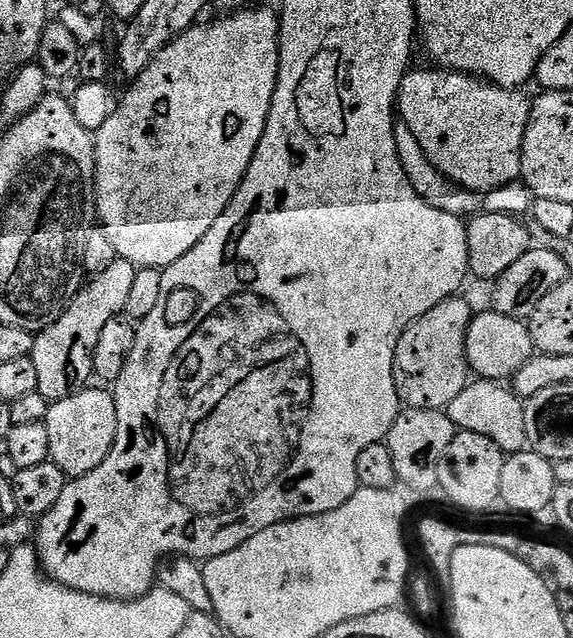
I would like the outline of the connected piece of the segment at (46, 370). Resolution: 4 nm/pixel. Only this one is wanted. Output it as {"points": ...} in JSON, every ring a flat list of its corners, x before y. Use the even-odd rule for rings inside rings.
{"points":[[119,260,97,271,91,278,94,279,91,282,89,279,70,301,70,307,63,312,60,320,34,339,32,357,36,364,37,394,44,396,49,403,64,400,77,390,87,389,89,382,86,381,95,377,96,340,100,340,104,324,125,311,129,292,136,280,136,268,130,262]]}

